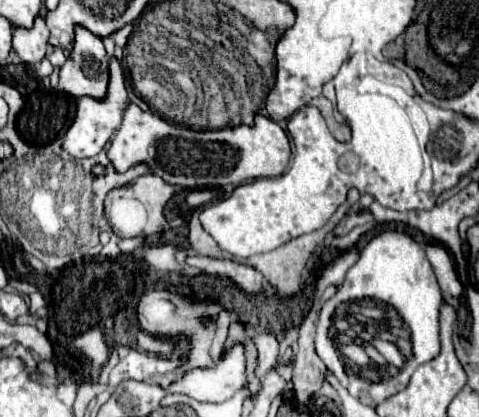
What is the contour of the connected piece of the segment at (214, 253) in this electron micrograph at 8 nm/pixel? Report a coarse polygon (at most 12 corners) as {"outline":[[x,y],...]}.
{"outline":[[193,211],[190,225],[191,247],[199,255],[233,259],[227,255],[199,220]]}

